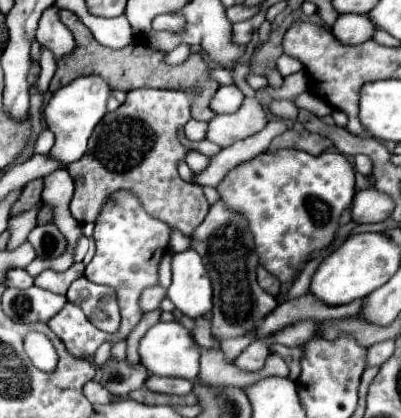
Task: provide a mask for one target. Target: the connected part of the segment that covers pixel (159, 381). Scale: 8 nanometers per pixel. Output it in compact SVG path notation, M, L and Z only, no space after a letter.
M148 377L144 387L156 393L172 393L172 395L188 395L192 391L192 381L178 377Z

